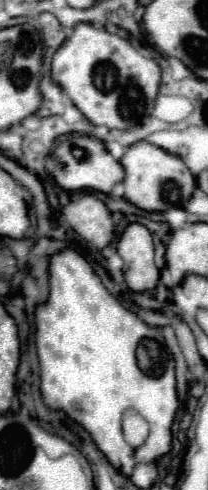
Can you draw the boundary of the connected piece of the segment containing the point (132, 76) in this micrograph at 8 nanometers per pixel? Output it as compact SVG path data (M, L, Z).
M77 24L73 34L63 42L63 46L55 52L51 62L51 76L53 80L67 92L67 96L73 100L73 104L93 122L107 128L127 130L141 124L145 116L151 114L153 102L159 94L161 84L161 68L153 58L143 56L137 52L129 40L111 34L103 28L97 28L93 24Z

